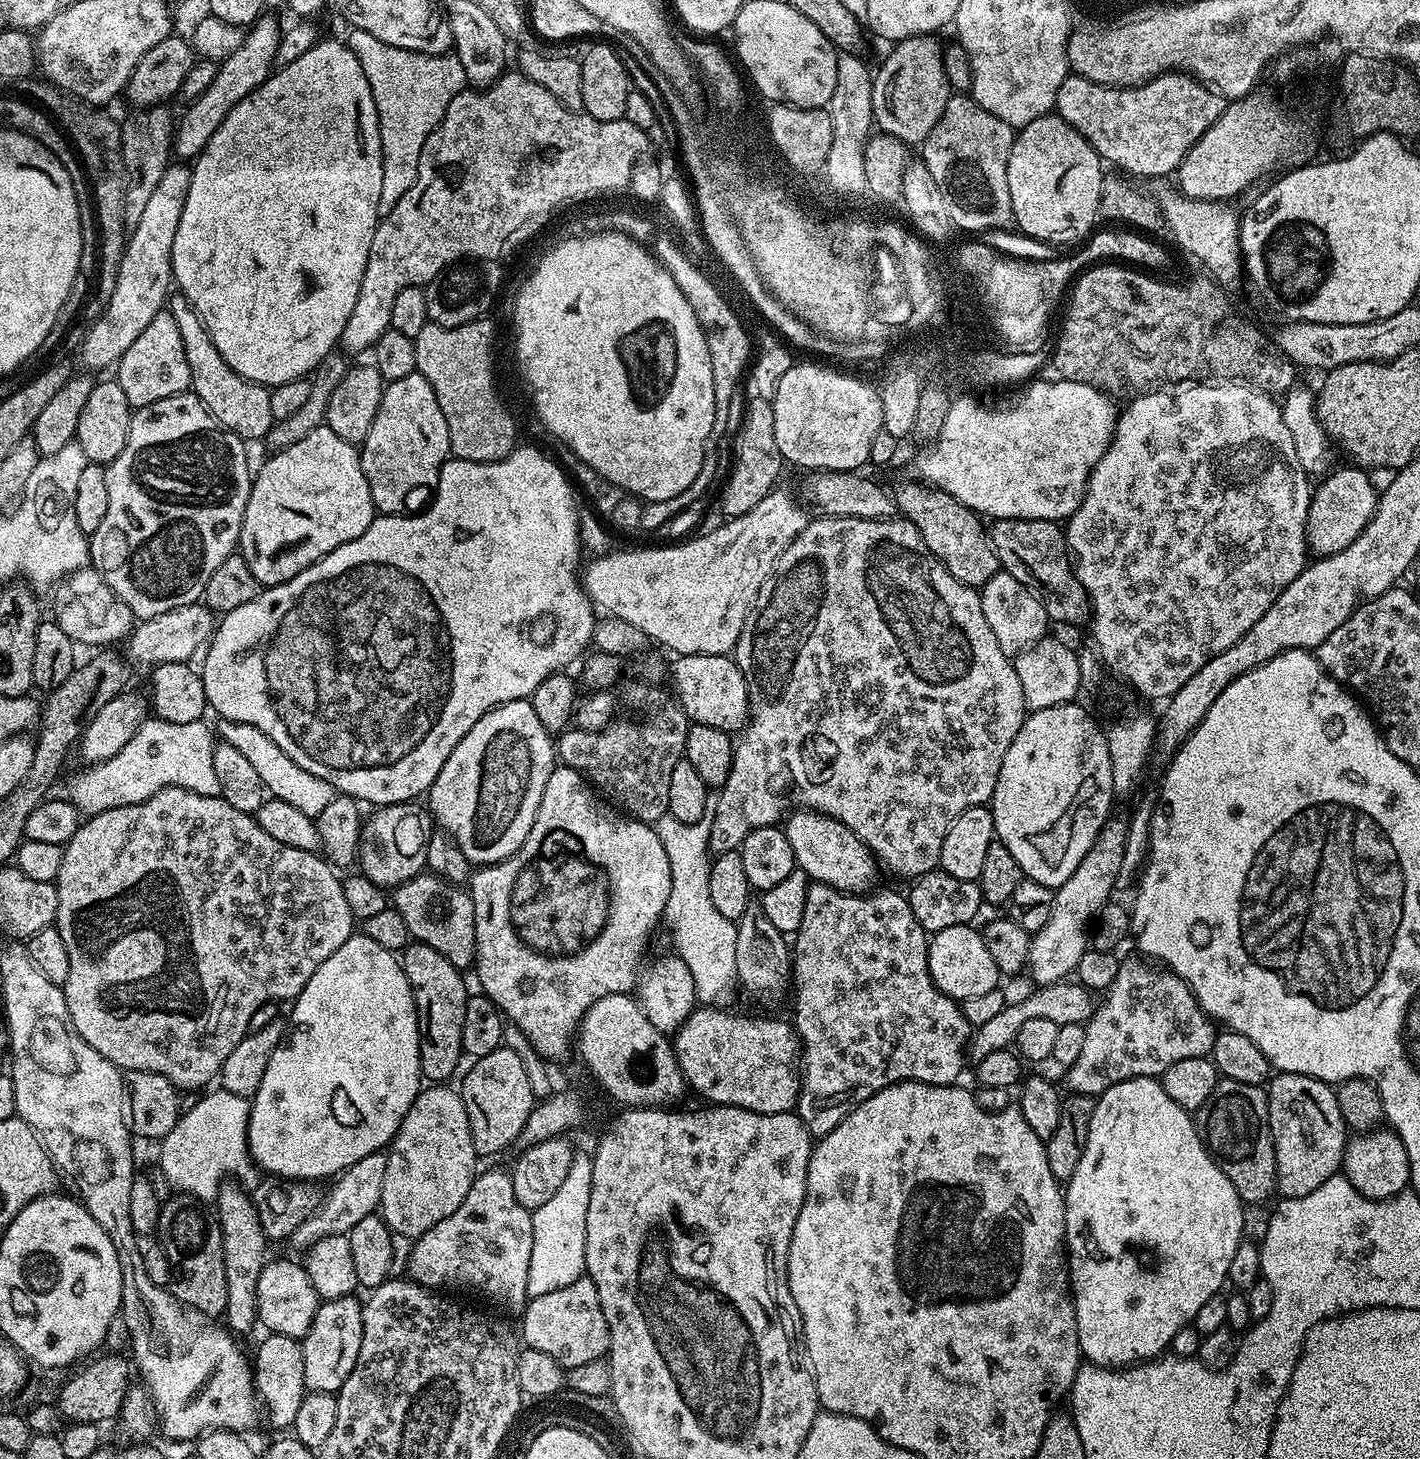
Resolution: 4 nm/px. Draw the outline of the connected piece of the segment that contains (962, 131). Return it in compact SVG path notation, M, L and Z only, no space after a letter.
M952 94L949 95L946 102L946 110L942 110L942 118L938 118L938 122L934 126L934 130L930 130L930 134L924 139L922 145L922 159L927 170L930 170L931 177L937 182L939 190L945 196L946 206L949 207L949 216L953 225L957 229L965 228L968 232L988 232L991 228L1012 228L1016 223L1012 207L1010 206L1010 192L1006 186L1006 162L1010 158L1010 150L1012 149L1012 137L1014 129L1006 122L1002 122L1002 118L994 118L994 114L990 114L990 110L982 110L982 106L978 106L978 102L972 99L968 94Z

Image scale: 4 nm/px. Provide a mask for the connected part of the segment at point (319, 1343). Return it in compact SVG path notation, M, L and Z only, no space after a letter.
M355 1295L325 1300L316 1311L315 1320L310 1326L310 1330L302 1337L302 1367L306 1373L305 1389L308 1392L330 1392L337 1393L350 1378L350 1370L358 1362L358 1350L362 1350L362 1314L364 1313L363 1303Z

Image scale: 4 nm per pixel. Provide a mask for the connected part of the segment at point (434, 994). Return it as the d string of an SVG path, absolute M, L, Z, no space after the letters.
M419 942L409 943L402 953L404 973L410 982L410 990L416 1007L418 1018L418 1030L420 1031L420 1075L428 1082L448 1082L456 1072L456 1067L462 1061L462 1021L466 1019L466 1002L470 995L470 989L464 985L465 973L455 968L438 950L434 950L429 944Z

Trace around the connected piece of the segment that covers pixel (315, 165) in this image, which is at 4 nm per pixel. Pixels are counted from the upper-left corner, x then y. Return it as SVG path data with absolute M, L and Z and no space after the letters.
M317 39L312 48L306 50L306 54L302 54L302 58L277 67L268 80L262 82L262 86L258 86L258 90L246 94L246 98L242 98L242 102L238 102L238 106L234 106L230 114L226 114L222 126L214 130L214 138L210 138L208 145L200 151L199 156L191 165L191 170L190 190L186 194L186 206L182 206L182 218L178 222L178 234L174 234L174 250L172 251L172 279L179 295L186 297L190 306L198 314L198 318L202 318L214 346L218 346L218 354L226 358L226 366L230 366L230 370L242 374L242 378L250 382L265 386L305 379L318 366L318 362L322 362L322 358L329 356L340 343L340 335L342 330L346 330L346 321L350 319L350 314L354 310L354 302L358 302L358 290L362 290L362 274L366 274L366 258L370 258L370 242L374 242L374 230L380 223L382 215L378 210L378 198L382 198L382 138L380 137L378 110L374 106L374 94L370 94L370 82L366 82L366 74L362 74L362 66L356 55L349 50L347 43L343 39Z

